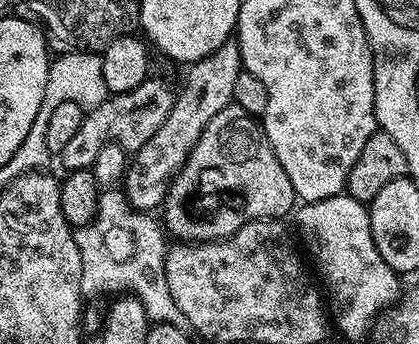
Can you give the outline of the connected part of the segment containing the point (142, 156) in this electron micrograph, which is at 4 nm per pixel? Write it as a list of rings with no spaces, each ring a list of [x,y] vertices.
[[[236,41],[223,43],[215,48],[215,52],[203,56],[186,70],[189,71],[185,74],[185,87],[176,91],[173,107],[163,128],[159,128],[159,132],[155,132],[155,136],[151,136],[151,140],[147,140],[147,144],[136,151],[125,171],[123,191],[136,211],[153,212],[160,202],[162,205],[166,201],[167,183],[180,173],[183,164],[189,159],[191,148],[195,148],[199,136],[203,136],[203,128],[207,128],[214,116],[233,102],[235,79],[243,72]]]

